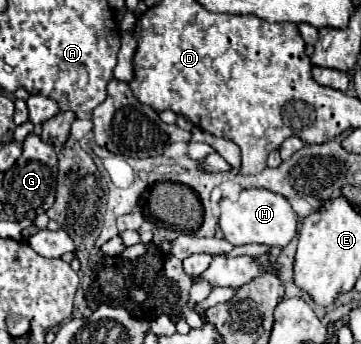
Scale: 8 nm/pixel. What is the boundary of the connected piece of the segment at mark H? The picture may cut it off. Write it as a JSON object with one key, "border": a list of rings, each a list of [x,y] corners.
{"border":[[[243,189],[237,201],[223,197],[219,209],[219,227],[231,245],[265,243],[271,247],[285,247],[297,233],[297,215],[289,201],[267,189]]]}

